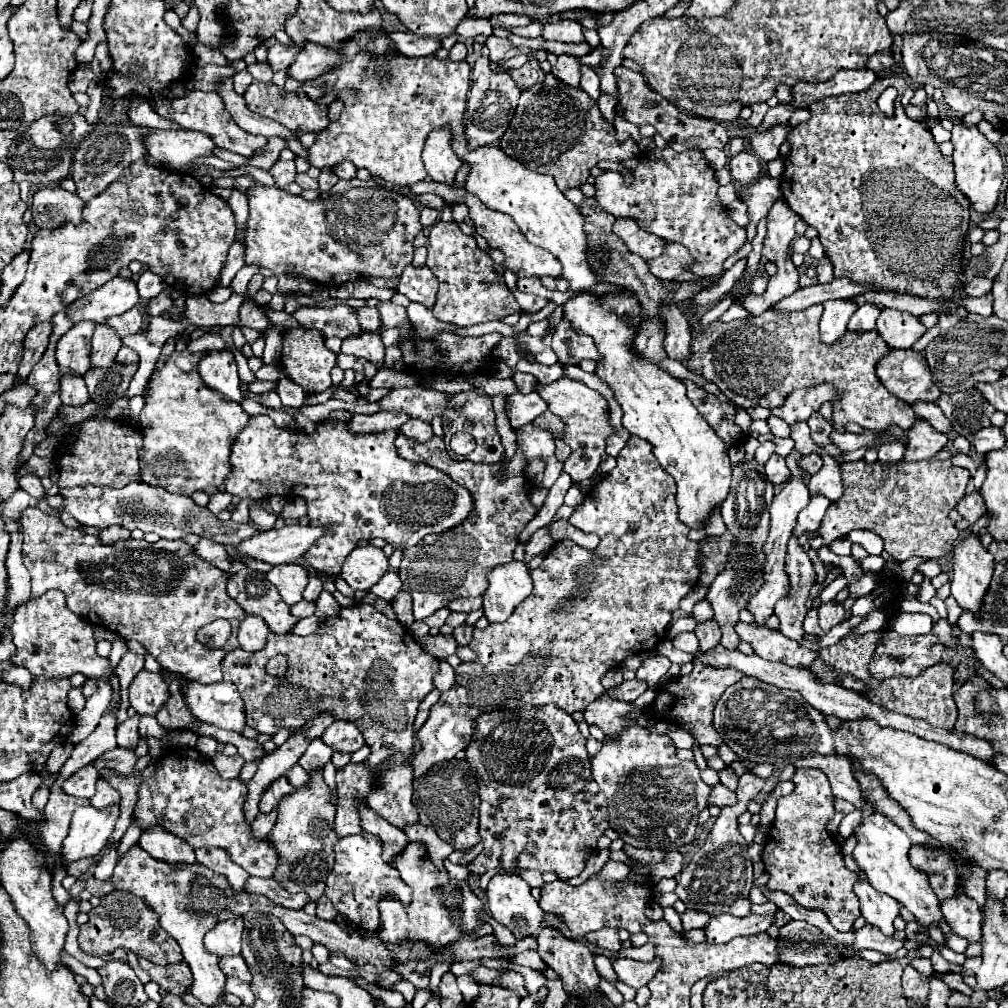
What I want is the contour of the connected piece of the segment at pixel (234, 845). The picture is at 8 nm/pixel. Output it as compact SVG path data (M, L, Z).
M172 748L156 762L154 774L140 782L134 820L142 832L160 826L192 848L222 848L230 854L232 862L248 874L272 878L278 854L266 840L254 840L254 836L250 836L250 826L242 816L242 800L246 800L246 784L240 780L222 780L212 760L194 748Z

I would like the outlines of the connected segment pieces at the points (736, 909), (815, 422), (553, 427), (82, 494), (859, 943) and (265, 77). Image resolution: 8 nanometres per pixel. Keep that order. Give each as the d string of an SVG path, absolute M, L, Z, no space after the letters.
M740 898L736 900L728 910L729 914L735 917L744 917L750 914L750 900L748 898Z
M818 412L808 418L808 426L810 426L810 430L812 430L812 438L814 438L820 446L824 446L828 452L838 452L838 456L840 456L840 450L838 450L834 444L830 444L830 440L828 440L828 436L830 436L830 432L832 432L832 426L830 426Z
M544 412L538 420L534 420L534 424L548 428L556 438L562 438L562 420L558 420L558 416L550 416L550 412Z
M130 482L124 488L96 488L96 486L74 486L74 488L60 488L58 492L64 498L64 506L60 512L72 514L78 522L96 528L108 526L122 526L128 530L140 528L142 532L156 532L160 538L184 538L188 534L198 534L202 538L210 538L218 544L240 544L246 536L254 536L258 532L252 524L236 524L232 520L222 522L218 520L208 508L194 504L190 496L174 496L164 488L150 488L148 484Z
M870 924L856 930L854 936L856 936L854 950L876 950L882 954L894 954L896 950L900 950L904 946L904 940L888 938L882 932L878 932L878 928L874 928Z
M265 62L250 65L247 67L247 70L254 79L260 80L264 83L272 81L273 71L269 64L266 64Z

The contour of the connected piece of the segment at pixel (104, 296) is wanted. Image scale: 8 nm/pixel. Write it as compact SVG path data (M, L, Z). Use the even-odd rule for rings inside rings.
M116 276L106 282L98 292L84 296L78 304L66 308L66 316L78 324L82 320L90 320L94 324L104 324L108 318L128 312L138 304L138 290L132 280L124 280Z

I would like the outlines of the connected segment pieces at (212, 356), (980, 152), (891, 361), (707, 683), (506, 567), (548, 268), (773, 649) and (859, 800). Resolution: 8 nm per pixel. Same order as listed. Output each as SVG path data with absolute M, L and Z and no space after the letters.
M208 352L202 358L202 364L198 366L202 380L206 382L206 386L222 392L226 398L230 398L232 402L242 402L242 394L240 394L240 378L238 378L238 370L236 370L236 360L232 352Z
M962 122L954 124L952 128L952 140L954 144L954 172L956 172L956 184L958 190L970 200L972 208L980 214L990 214L996 208L1002 180L1004 180L1004 160L996 146L986 140L984 134L978 132L978 128L964 128Z
M892 348L878 364L876 374L884 388L900 400L934 402L940 396L940 388L932 382L930 368L922 352Z
M694 660L694 668L688 676L674 678L666 686L660 688L660 692L658 692L656 700L652 702L650 710L658 718L666 718L666 720L672 720L672 722L686 722L690 726L692 734L696 736L698 744L720 746L722 736L718 736L718 732L714 732L712 710L714 710L714 704L718 702L718 698L724 694L724 690L728 686L736 684L742 676L744 674L738 672L738 670L718 670L718 668L704 666L700 660Z
M510 562L494 568L484 592L484 616L490 624L504 622L516 604L532 592L530 568L524 562Z
M466 194L466 206L470 208L470 218L474 220L476 232L490 244L490 248L500 250L504 254L504 268L506 270L514 272L518 278L522 278L522 276L524 278L530 278L530 276L536 276L536 278L542 278L542 276L560 278L562 266L558 264L558 258L554 258L550 252L546 252L546 250L530 244L526 240L526 236L514 224L512 216L502 214L502 212L494 212L494 210L488 210L486 206L480 204L480 200L476 196L468 196L468 194Z
M738 622L735 631L744 642L748 642L754 652L770 662L782 662L786 666L810 668L814 660L818 660L820 652L802 648L796 640L786 638L782 632L770 628L752 628L750 624Z
M808 756L802 758L794 764L796 768L818 768L828 776L830 788L834 792L836 798L844 798L848 802L852 802L856 808L862 808L866 804L862 792L860 792L860 784L856 782L856 778L850 772L850 762L842 760L842 756Z

